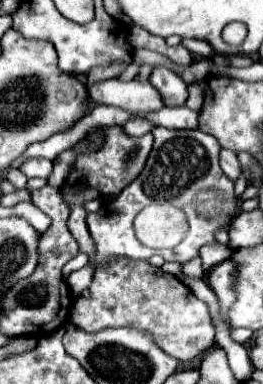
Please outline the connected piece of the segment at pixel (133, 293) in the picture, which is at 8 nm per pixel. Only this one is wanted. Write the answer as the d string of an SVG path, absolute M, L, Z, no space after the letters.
M117 259L109 265L97 267L89 291L91 297L74 297L70 309L71 322L87 333L97 333L99 329L109 327L141 329L153 337L159 349L179 361L193 361L215 343L215 329L207 305L199 301L175 275L163 273L147 261Z

